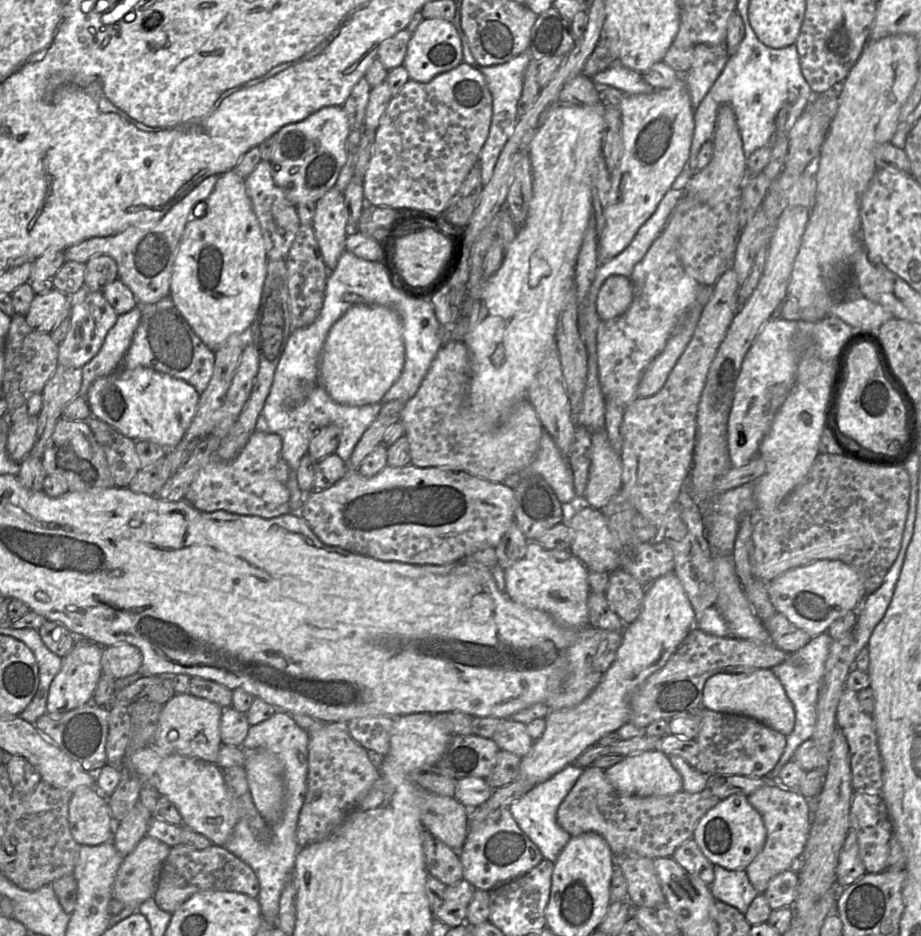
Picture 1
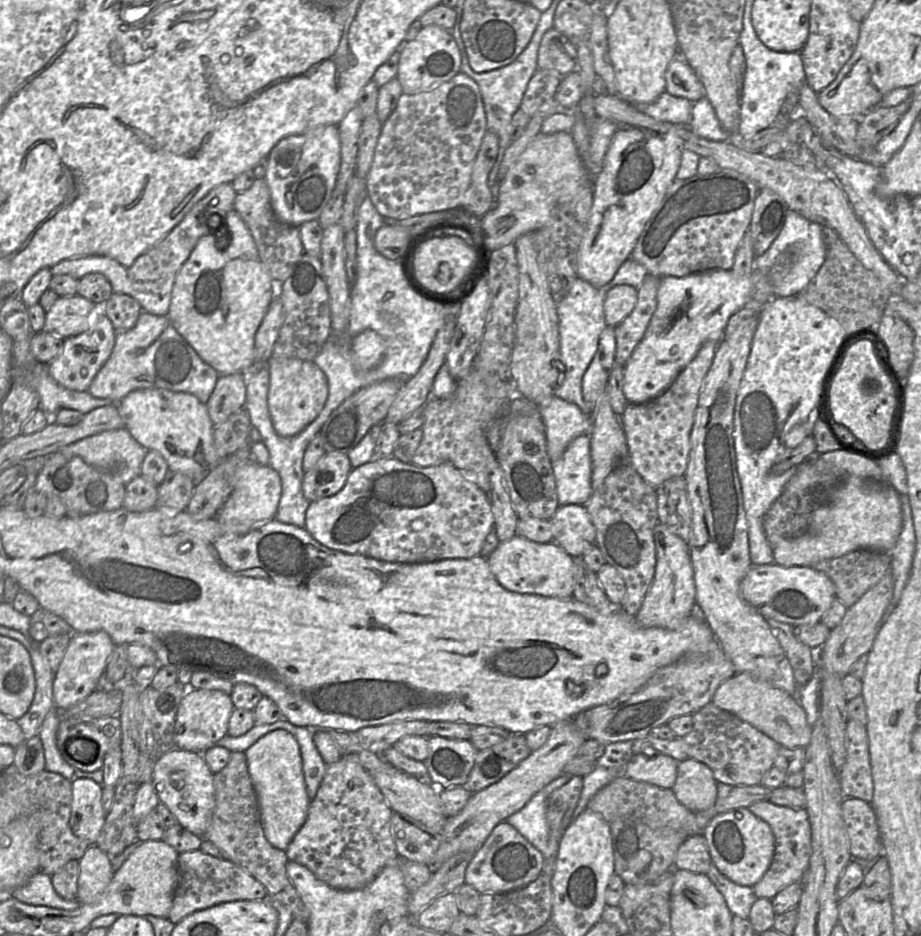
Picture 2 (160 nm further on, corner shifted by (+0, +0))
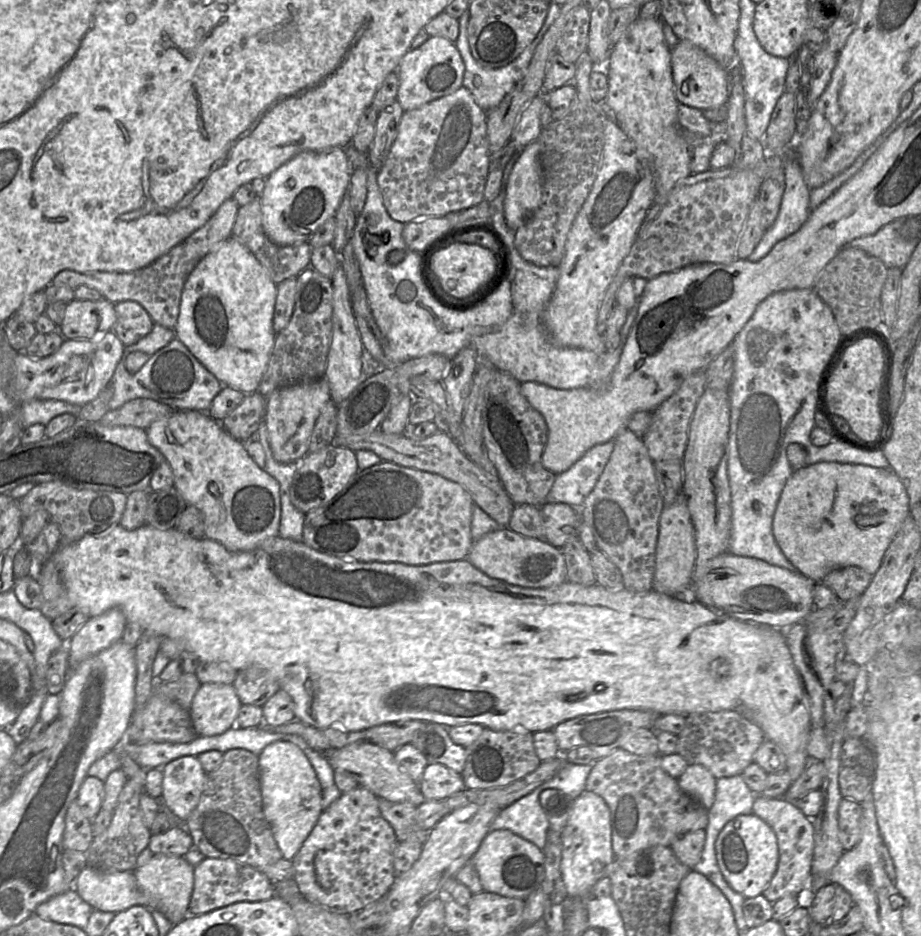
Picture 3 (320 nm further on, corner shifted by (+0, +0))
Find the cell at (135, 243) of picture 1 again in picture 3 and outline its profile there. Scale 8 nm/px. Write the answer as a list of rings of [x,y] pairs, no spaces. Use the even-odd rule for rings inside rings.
[[[233,197],[225,200],[200,228],[156,261],[143,268],[131,272],[62,270],[53,278],[51,284],[66,285],[72,289],[86,285],[96,289],[104,299],[112,303],[135,301],[148,312],[154,323],[174,329],[187,277],[204,256],[231,237],[238,208],[239,206]]]

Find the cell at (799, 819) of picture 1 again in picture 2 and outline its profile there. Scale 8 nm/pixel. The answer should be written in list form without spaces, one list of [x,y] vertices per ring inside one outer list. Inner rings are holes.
[[[761,800],[751,804],[748,809],[757,817],[767,822],[775,837],[775,852],[772,863],[763,877],[753,886],[754,894],[758,898],[772,900],[787,886],[801,882],[805,870],[809,866],[812,853],[812,831],[806,808],[791,808]]]

